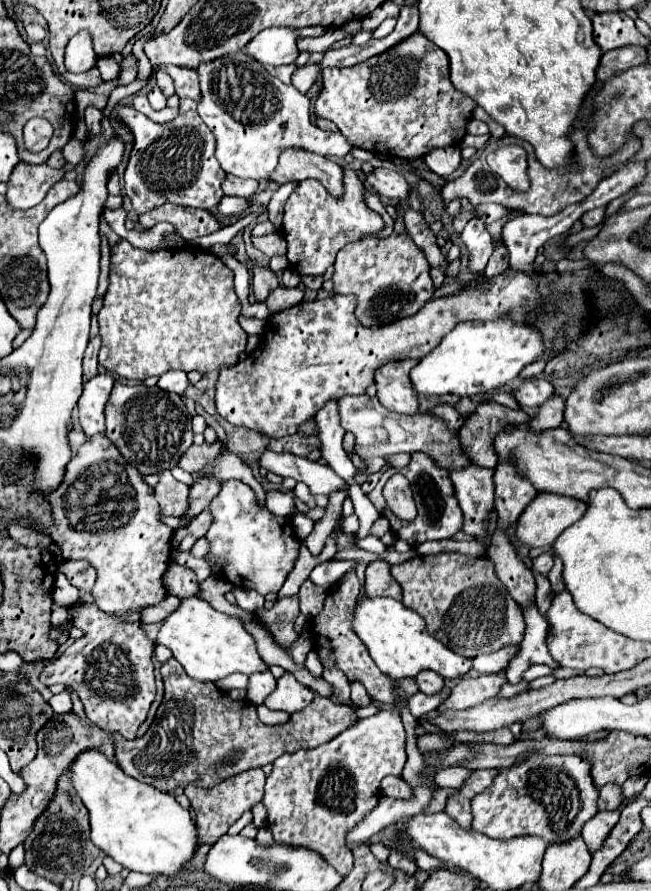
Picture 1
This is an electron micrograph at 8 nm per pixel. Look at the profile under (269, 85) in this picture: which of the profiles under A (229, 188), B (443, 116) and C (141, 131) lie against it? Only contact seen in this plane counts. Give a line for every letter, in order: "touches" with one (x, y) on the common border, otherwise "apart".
A: touches (243, 179)
B: touches (344, 137)
C: touches (200, 96)

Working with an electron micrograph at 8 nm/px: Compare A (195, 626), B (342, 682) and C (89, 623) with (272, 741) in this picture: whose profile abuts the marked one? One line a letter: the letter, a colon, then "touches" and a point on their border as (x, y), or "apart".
A: touches (188, 674)
B: touches (337, 702)
C: touches (124, 736)

